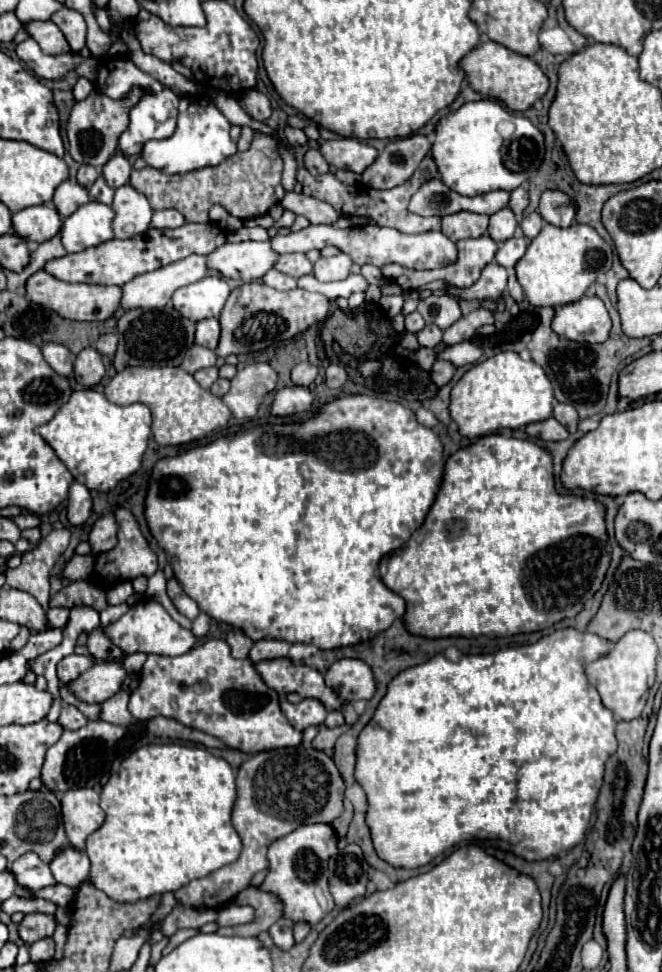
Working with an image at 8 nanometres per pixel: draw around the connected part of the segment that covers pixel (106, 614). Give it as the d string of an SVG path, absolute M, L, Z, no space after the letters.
M122 603L122 605L116 605L116 607L106 607L102 613L100 613L100 627L106 627L108 623L120 619L120 615L124 615L124 611L128 611L128 605Z

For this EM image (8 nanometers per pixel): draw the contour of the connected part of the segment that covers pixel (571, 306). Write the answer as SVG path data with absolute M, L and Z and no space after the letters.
M594 295L576 303L568 303L556 311L552 329L558 337L564 335L570 341L604 343L610 337L612 321L608 317L606 305Z

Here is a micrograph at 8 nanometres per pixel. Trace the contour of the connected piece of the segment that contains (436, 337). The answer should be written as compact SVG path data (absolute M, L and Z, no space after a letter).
M426 325L420 333L416 333L418 343L424 347L434 347L438 343L442 343L442 329L436 325Z

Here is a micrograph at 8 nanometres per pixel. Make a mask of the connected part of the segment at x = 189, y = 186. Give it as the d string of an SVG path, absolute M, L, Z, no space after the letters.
M256 133L248 151L236 153L216 167L204 167L184 175L166 175L154 167L144 167L140 171L134 169L130 175L130 185L136 187L136 191L148 195L148 201L152 203L154 211L178 209L186 217L186 223L208 223L208 209L214 203L222 205L230 215L240 219L264 215L284 197L280 175L282 159L276 151L276 141L268 135Z

